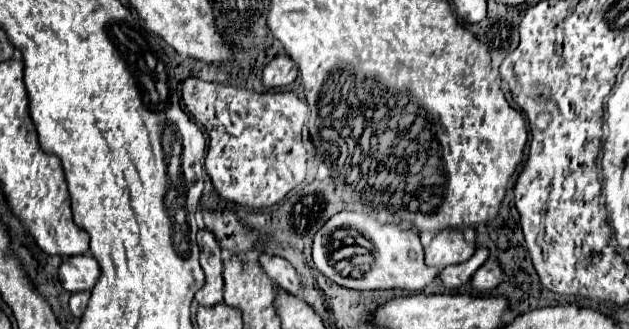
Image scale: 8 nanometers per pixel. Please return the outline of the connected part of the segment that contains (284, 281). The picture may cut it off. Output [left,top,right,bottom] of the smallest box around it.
[259,255,299,293]

